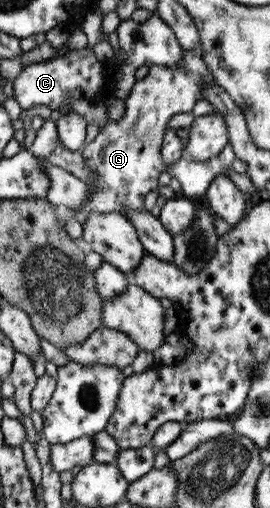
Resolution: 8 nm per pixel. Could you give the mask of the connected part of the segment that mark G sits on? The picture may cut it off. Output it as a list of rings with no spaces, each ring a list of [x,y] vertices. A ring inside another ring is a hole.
[[[195,47],[191,50],[183,50],[180,56],[180,61],[176,64],[176,67],[151,65],[148,68],[147,73],[143,78],[134,81],[132,89],[122,97],[124,112],[119,120],[106,122],[105,126],[99,130],[95,139],[85,148],[80,151],[83,164],[86,169],[91,170],[91,174],[95,176],[96,182],[87,184],[90,190],[90,198],[88,202],[84,204],[79,210],[75,211],[75,218],[79,223],[83,224],[86,221],[89,213],[112,213],[130,211],[131,209],[143,210],[143,197],[150,190],[154,190],[157,186],[157,178],[162,172],[167,172],[172,178],[175,178],[181,185],[181,191],[187,198],[192,198],[204,194],[204,190],[213,179],[227,176],[227,171],[231,170],[231,163],[234,159],[233,150],[231,144],[227,144],[219,154],[208,158],[205,161],[191,161],[189,154],[185,152],[185,149],[181,150],[181,158],[173,163],[173,165],[163,165],[163,159],[159,154],[161,144],[163,144],[163,134],[165,134],[165,127],[167,121],[179,113],[191,112],[196,102],[203,100],[200,86],[204,82],[214,82],[211,71],[205,66],[202,59],[202,52],[200,47]]]

